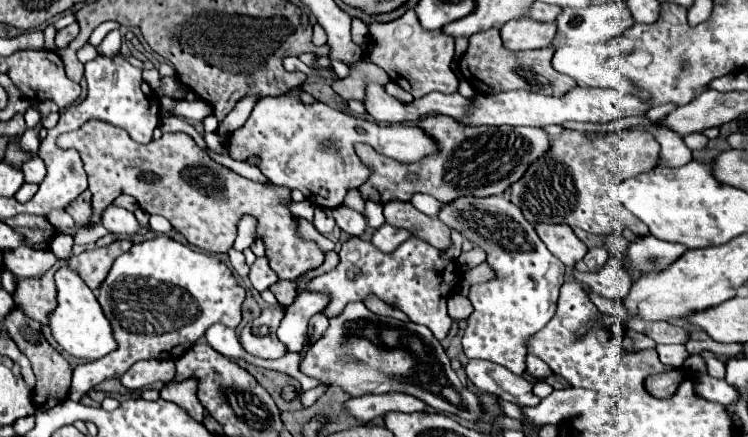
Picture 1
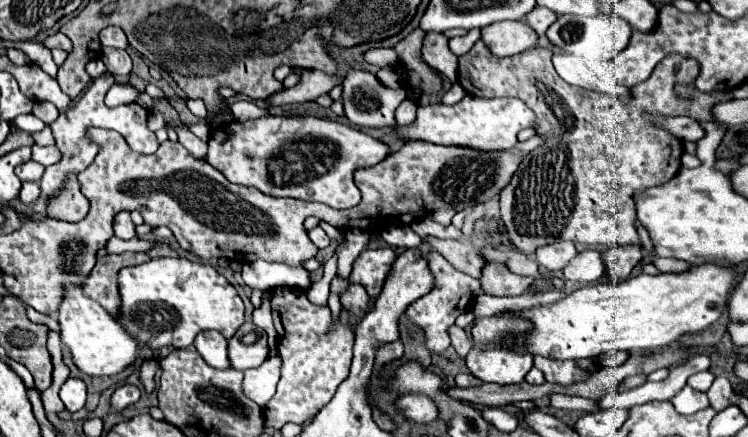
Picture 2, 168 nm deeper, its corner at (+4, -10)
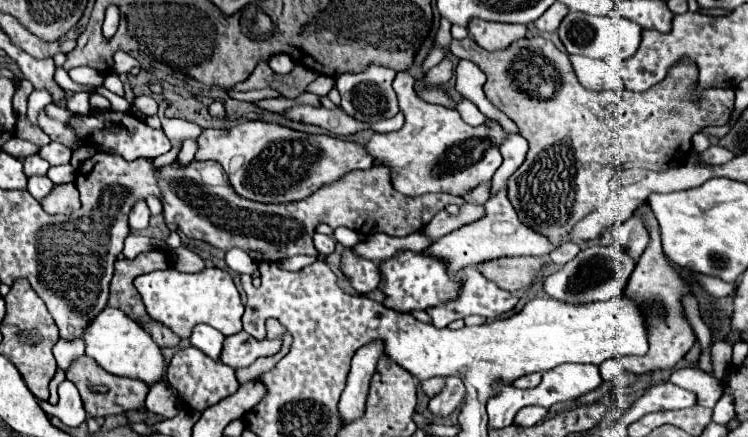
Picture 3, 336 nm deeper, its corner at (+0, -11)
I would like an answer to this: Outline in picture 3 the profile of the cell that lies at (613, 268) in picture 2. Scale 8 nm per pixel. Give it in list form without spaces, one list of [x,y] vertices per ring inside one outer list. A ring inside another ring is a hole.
[[[633,214],[629,220],[625,220],[623,224],[619,224],[613,230],[613,236],[619,244],[623,244],[629,252],[629,256],[633,260],[639,260],[641,252],[647,248],[649,244],[649,230],[645,228],[645,220],[637,214]]]

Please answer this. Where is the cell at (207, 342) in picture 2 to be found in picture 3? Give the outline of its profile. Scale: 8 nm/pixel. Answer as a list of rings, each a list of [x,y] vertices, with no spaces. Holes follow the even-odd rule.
[[[197,324],[191,332],[191,338],[189,342],[193,346],[197,346],[199,350],[203,350],[209,358],[213,360],[219,360],[219,354],[221,354],[221,348],[223,348],[223,334],[217,332],[215,328],[207,326],[207,324]]]

